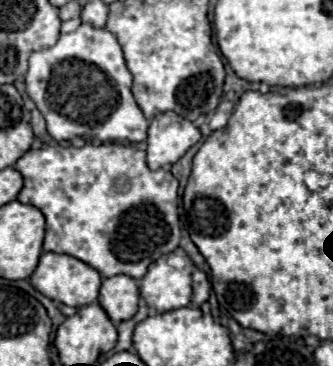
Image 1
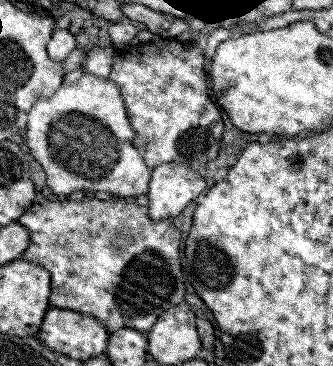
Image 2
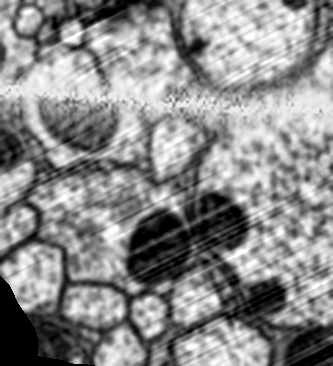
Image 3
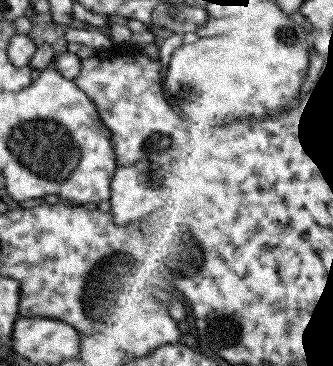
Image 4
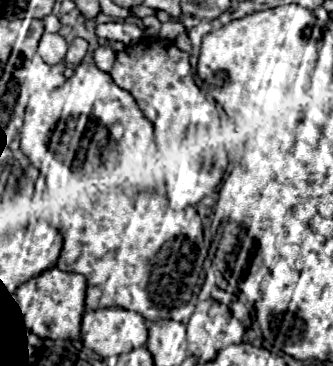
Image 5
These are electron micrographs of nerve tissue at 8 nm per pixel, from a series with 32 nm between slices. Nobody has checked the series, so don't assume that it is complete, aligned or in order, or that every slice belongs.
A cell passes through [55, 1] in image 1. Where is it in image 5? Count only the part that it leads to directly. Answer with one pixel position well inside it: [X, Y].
[53, 49]

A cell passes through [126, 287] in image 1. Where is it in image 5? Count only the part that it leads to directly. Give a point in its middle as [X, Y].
[167, 339]

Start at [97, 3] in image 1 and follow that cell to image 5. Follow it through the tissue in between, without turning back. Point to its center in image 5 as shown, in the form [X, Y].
[104, 57]

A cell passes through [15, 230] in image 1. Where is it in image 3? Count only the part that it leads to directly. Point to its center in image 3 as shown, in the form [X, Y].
[33, 275]

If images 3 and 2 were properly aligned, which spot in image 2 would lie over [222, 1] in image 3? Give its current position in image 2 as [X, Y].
[255, 48]

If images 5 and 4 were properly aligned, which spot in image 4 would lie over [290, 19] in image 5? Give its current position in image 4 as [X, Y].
[261, 18]

